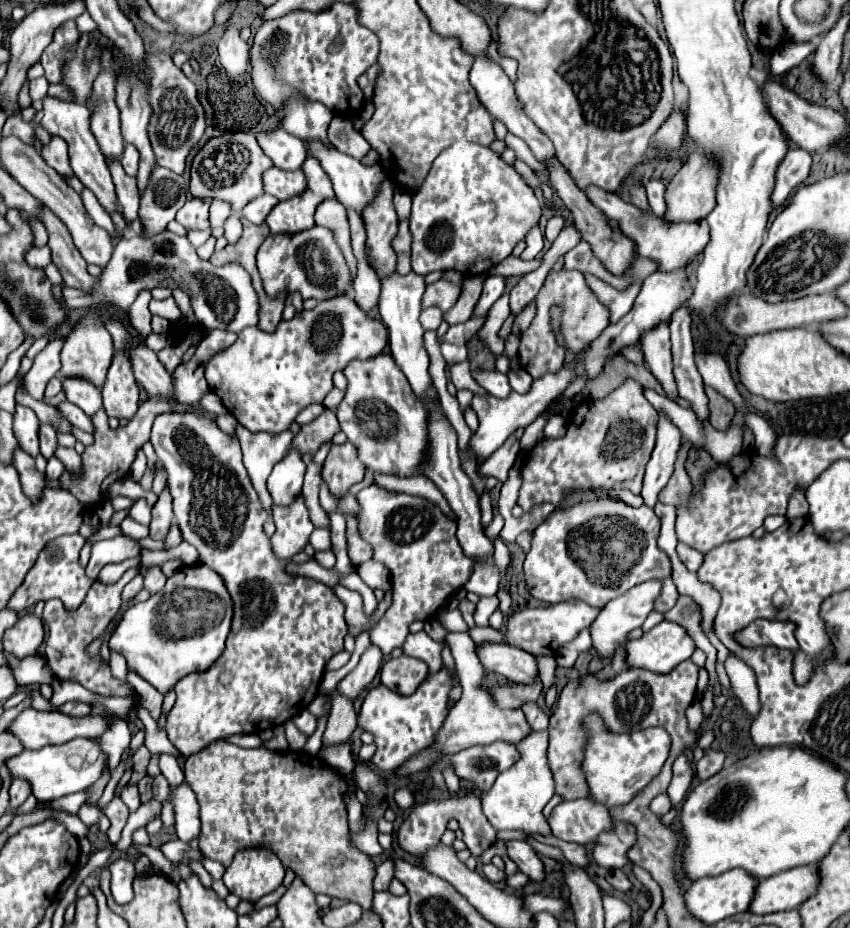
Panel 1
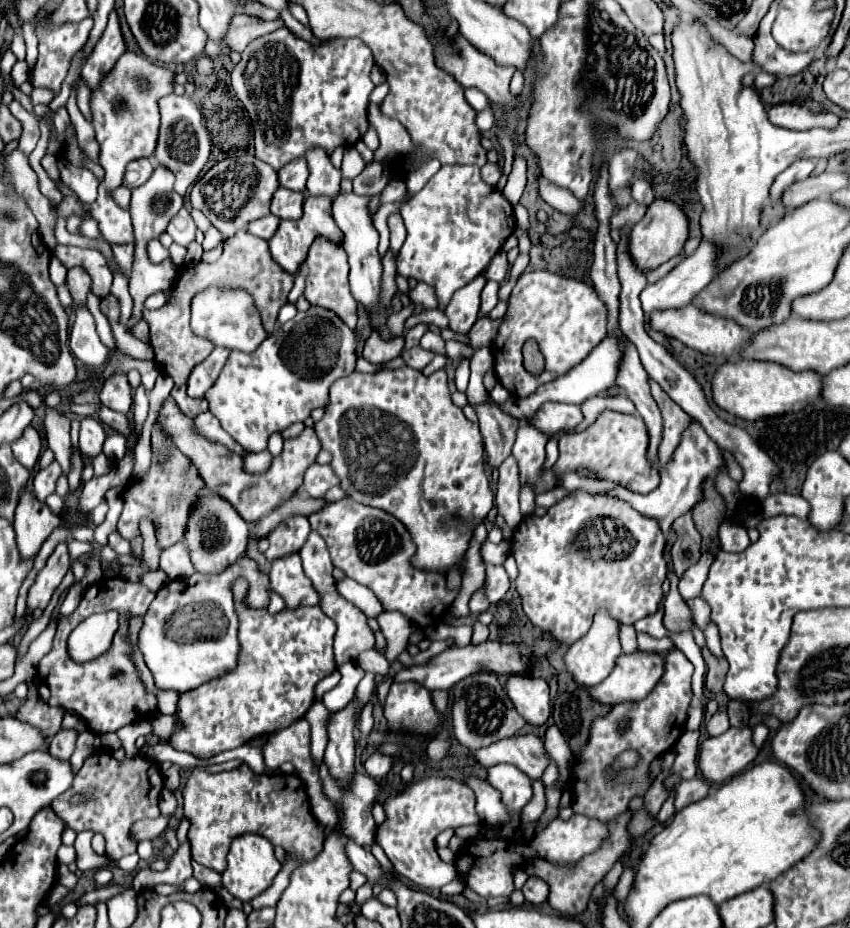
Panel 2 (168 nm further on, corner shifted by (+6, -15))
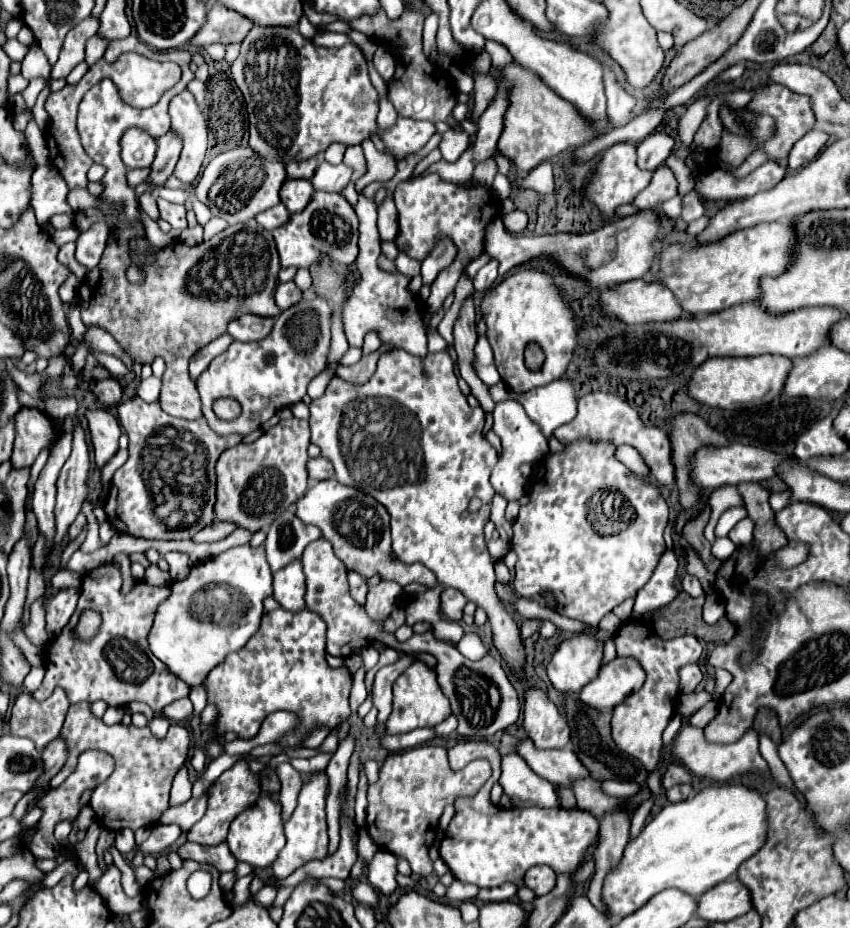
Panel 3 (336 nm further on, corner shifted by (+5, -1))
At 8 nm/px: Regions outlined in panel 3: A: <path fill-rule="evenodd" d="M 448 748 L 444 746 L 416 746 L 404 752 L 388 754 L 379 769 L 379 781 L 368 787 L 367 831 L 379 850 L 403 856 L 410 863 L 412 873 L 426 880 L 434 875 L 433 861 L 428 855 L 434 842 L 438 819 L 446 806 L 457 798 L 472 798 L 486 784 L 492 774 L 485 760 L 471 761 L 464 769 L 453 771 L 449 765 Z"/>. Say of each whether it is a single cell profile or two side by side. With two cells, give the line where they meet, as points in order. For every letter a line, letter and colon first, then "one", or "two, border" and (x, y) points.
A: one

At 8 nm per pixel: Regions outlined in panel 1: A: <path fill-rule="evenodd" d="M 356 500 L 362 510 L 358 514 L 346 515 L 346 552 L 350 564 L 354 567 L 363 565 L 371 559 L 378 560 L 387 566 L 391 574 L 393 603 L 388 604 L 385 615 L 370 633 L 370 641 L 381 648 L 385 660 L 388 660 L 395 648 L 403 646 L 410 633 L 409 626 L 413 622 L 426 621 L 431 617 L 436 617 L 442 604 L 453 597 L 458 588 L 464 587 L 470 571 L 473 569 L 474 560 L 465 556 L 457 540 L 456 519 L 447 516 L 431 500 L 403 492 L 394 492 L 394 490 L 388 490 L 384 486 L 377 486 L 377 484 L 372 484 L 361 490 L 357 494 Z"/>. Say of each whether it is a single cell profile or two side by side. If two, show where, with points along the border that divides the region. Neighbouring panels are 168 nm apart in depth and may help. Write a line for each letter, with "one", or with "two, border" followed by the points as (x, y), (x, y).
A: two, border (355, 514), (358, 531), (372, 548), (372, 558)

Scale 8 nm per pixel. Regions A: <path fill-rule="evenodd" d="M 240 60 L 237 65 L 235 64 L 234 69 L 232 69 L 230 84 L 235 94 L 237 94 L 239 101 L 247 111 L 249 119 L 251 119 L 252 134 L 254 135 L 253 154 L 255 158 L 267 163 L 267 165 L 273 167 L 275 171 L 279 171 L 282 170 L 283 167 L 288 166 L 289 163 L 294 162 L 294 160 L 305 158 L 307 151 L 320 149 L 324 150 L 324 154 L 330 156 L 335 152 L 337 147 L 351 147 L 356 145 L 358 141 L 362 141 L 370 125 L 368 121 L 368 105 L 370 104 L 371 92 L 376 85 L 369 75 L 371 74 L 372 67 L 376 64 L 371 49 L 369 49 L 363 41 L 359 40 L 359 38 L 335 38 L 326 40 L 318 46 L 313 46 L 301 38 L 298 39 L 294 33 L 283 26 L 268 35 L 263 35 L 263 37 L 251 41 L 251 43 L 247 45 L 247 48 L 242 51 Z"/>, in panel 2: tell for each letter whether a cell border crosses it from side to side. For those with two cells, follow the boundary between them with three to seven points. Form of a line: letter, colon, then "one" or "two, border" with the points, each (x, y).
A: one

